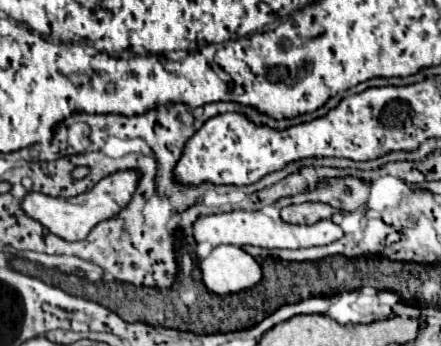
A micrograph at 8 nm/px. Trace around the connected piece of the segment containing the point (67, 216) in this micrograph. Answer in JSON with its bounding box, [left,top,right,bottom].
[22,171,138,241]

